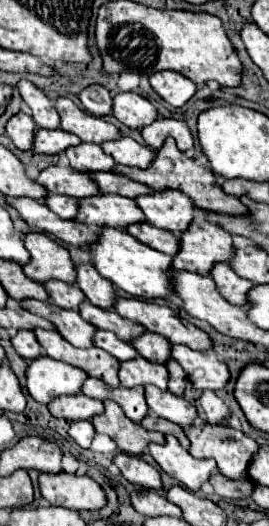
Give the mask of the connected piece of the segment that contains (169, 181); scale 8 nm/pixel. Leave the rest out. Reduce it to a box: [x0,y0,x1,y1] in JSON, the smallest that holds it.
[113,137,247,215]

